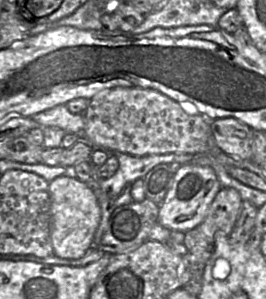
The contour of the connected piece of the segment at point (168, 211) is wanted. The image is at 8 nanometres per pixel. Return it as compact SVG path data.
M183 164L174 174L172 185L159 206L158 223L169 230L187 232L199 227L205 219L208 209L217 193L221 190L220 182L211 167L195 164Z

